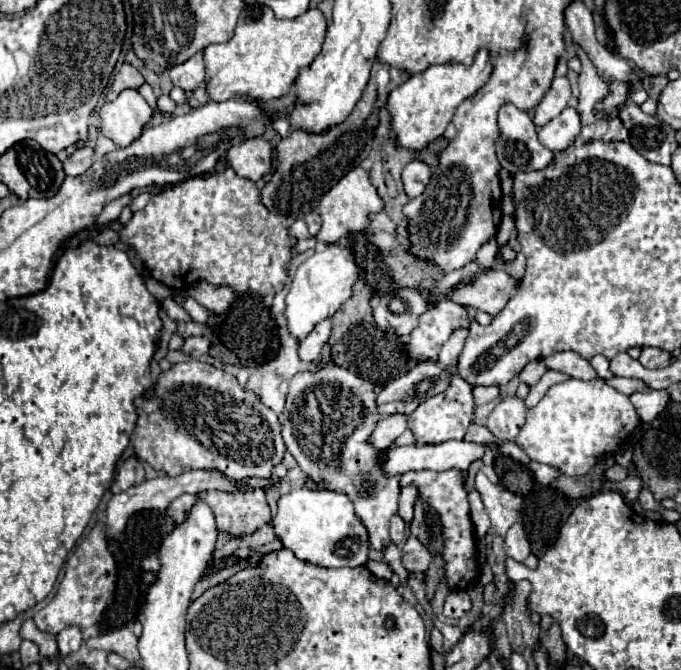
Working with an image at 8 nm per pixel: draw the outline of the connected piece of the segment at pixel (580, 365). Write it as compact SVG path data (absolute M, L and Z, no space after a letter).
M563 351L563 353L549 355L549 357L545 357L545 365L547 365L547 369L561 371L561 373L573 377L573 379L581 379L581 381L599 379L599 375L589 365L589 361L585 361L583 357L579 357L573 351Z

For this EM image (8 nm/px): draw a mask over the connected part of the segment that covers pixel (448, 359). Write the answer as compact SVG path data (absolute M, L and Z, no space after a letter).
M459 327L457 331L453 331L453 335L449 337L449 341L443 345L439 353L439 363L443 367L453 367L457 363L457 357L465 345L467 335L469 335L469 327Z

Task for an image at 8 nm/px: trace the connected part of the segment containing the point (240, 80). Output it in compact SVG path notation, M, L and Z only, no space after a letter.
M263 5L243 9L235 27L235 37L227 43L213 43L203 49L205 87L213 101L249 97L271 101L287 95L301 67L309 67L319 55L327 23L319 9L309 9L297 19L275 19L273 11Z

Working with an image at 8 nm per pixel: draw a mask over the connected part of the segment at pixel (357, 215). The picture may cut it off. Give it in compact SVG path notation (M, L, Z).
M355 167L333 189L329 189L323 195L323 199L319 203L323 225L315 237L317 237L317 241L329 245L329 243L337 243L341 239L349 239L353 233L369 233L369 217L383 209L385 209L385 203L379 197L377 189L371 185L365 169Z

